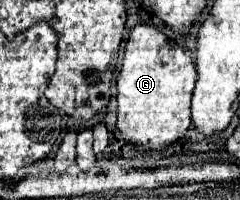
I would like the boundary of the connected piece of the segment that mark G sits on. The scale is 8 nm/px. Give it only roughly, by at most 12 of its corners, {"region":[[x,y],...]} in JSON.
{"region":[[154,24],[116,80],[124,140],[160,150],[192,124],[190,50]]}

